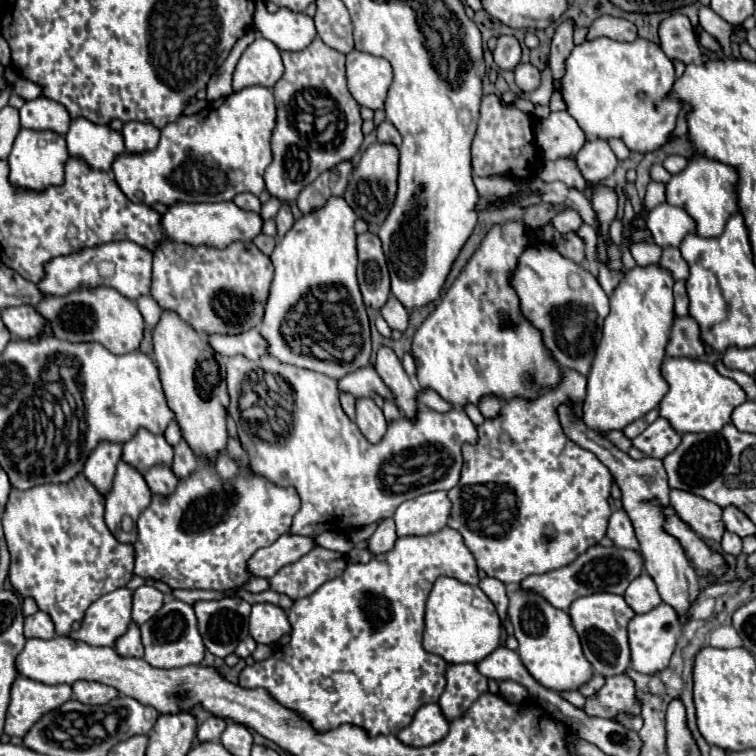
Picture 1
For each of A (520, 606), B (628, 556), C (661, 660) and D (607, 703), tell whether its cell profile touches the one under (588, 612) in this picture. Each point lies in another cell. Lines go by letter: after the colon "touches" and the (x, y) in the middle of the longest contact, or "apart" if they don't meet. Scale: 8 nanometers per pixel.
A: touches (579, 641)
B: touches (594, 593)
C: touches (628, 640)
D: touches (615, 675)

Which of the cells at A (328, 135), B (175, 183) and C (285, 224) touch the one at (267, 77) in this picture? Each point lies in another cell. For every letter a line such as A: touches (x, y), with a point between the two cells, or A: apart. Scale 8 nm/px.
A: touches (283, 71)
B: touches (254, 85)
C: apart

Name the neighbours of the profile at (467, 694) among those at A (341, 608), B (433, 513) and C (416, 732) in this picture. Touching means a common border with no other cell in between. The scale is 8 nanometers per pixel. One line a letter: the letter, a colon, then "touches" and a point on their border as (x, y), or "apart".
A: touches (445, 683)
B: apart
C: touches (442, 712)

